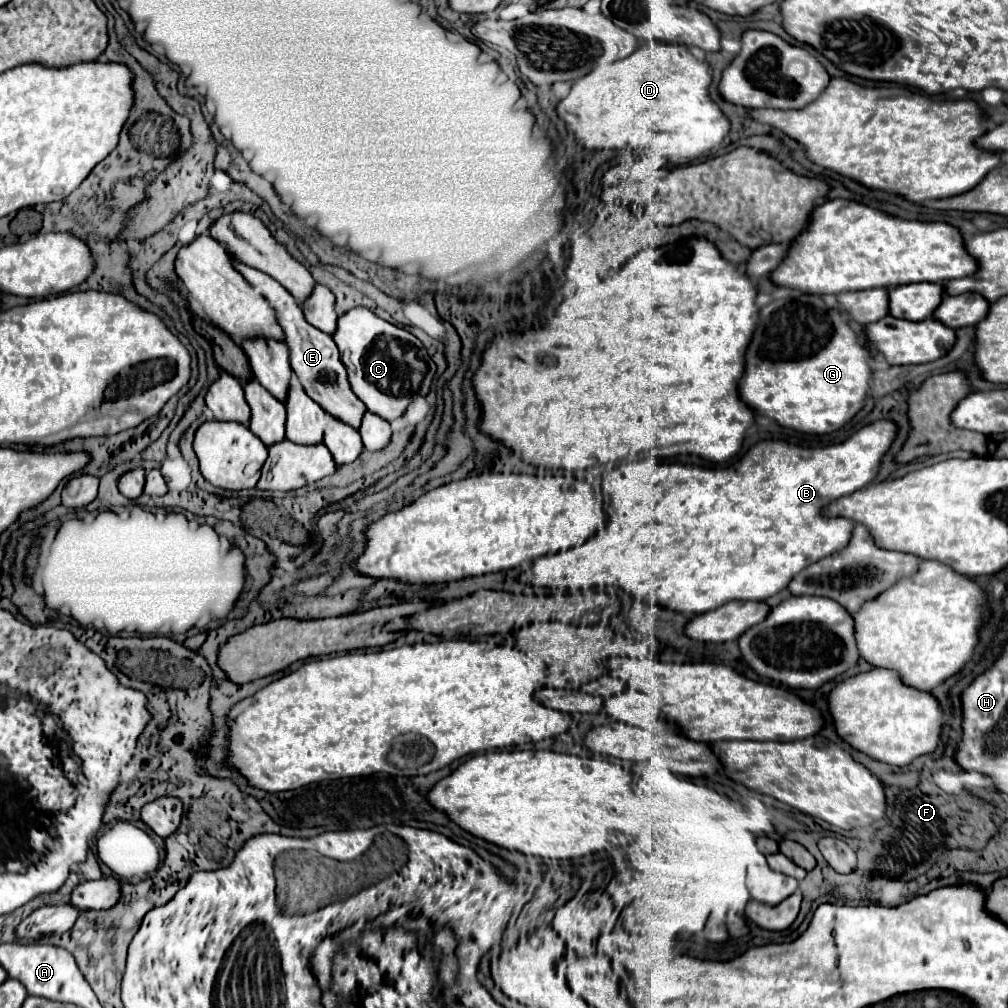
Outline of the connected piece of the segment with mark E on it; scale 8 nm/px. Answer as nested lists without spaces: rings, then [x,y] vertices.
[[[238,264],[238,272],[242,272],[242,276],[246,276],[246,280],[250,284],[260,288],[260,292],[276,308],[278,322],[286,332],[286,346],[290,350],[290,364],[292,364],[292,370],[298,376],[304,392],[316,404],[320,404],[324,412],[328,412],[330,416],[334,416],[334,418],[342,420],[344,424],[350,424],[352,428],[358,430],[362,416],[368,410],[362,404],[362,400],[358,400],[358,396],[354,396],[354,390],[350,388],[346,366],[342,366],[340,352],[338,352],[338,346],[334,344],[332,336],[326,332],[318,332],[318,328],[314,328],[312,324],[306,324],[306,318],[302,316],[302,308],[296,304],[292,294],[282,284],[278,284],[272,276],[266,276],[264,272],[258,272],[256,268],[250,268],[250,266],[244,268],[244,264]]]

